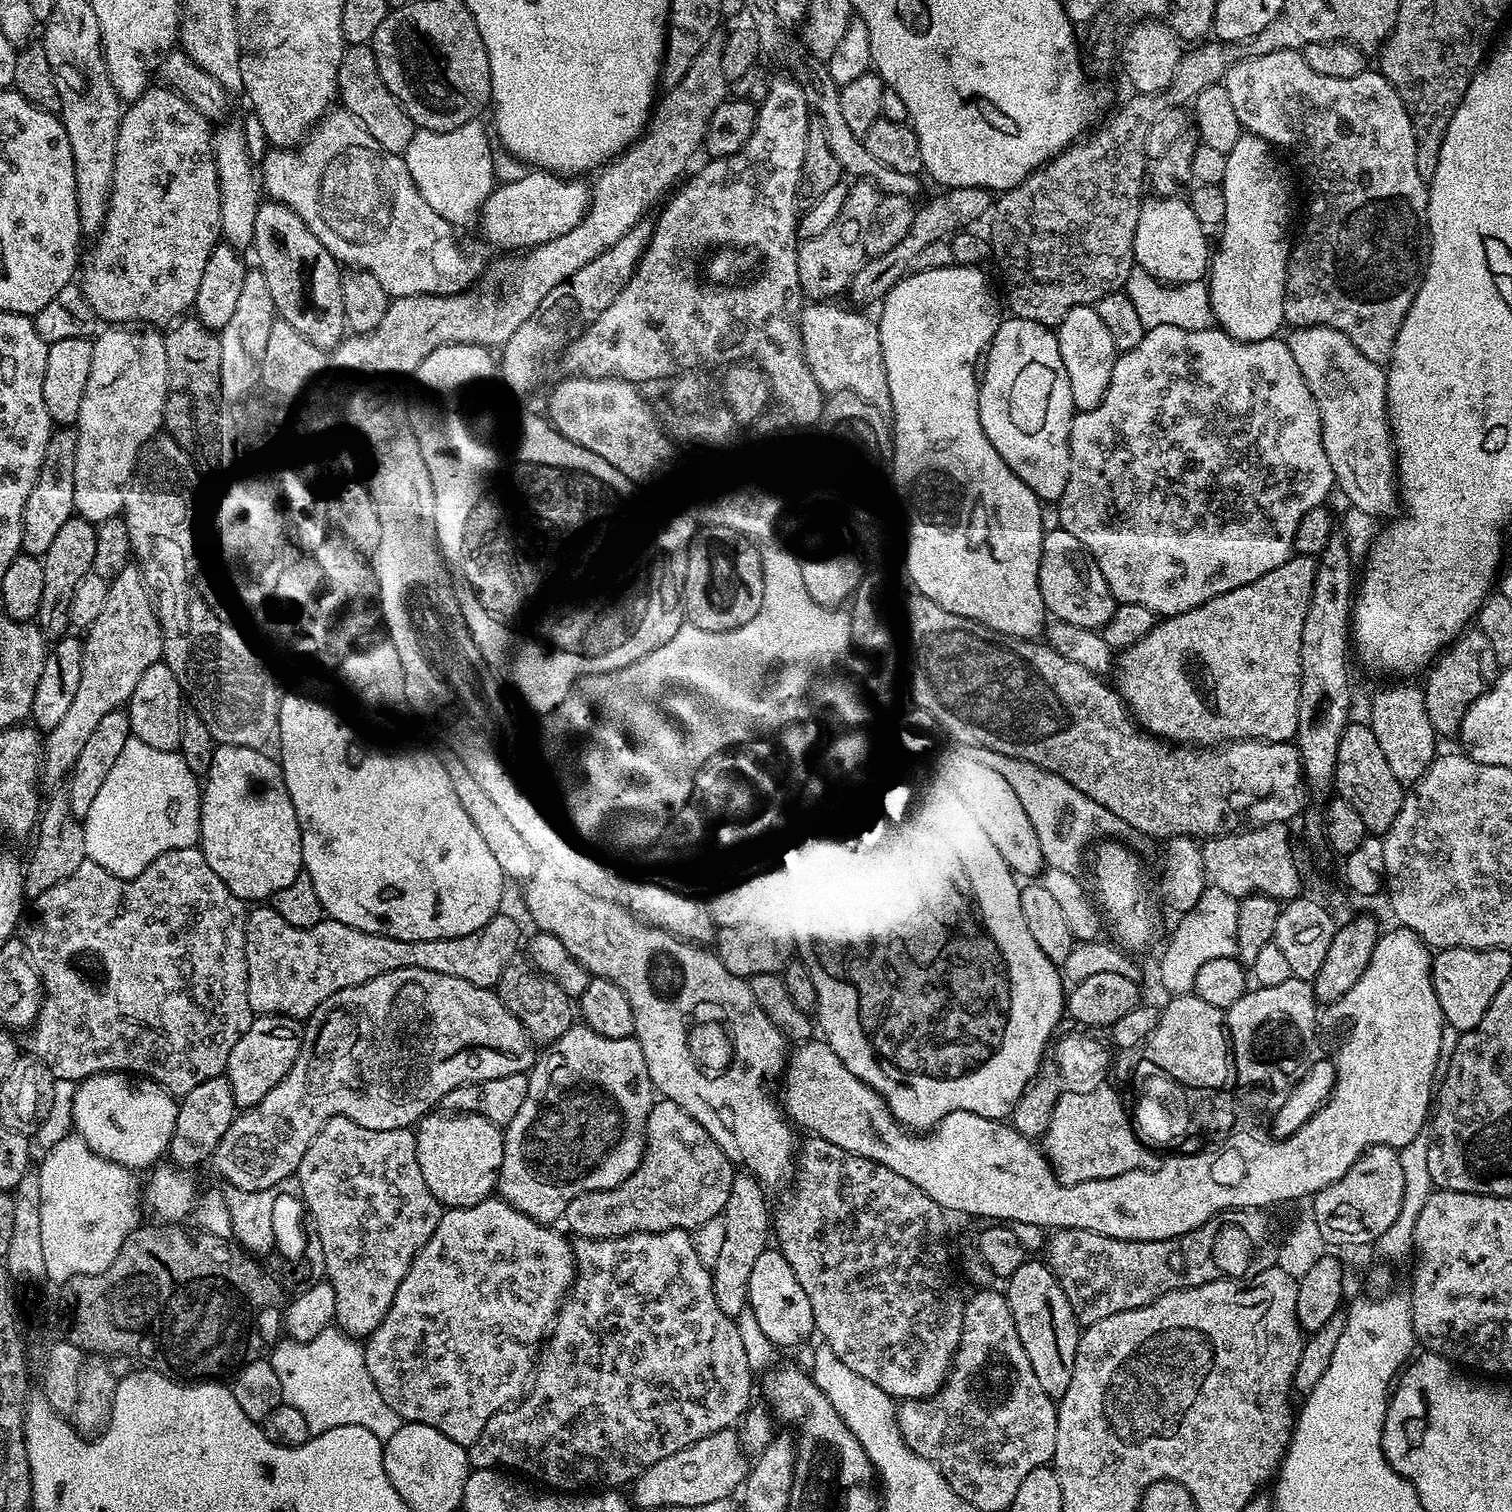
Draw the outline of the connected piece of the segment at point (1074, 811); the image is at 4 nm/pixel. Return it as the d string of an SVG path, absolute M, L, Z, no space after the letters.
M997 752L991 753L989 763L1014 787L1022 808L1026 810L1026 816L1038 834L1044 861L1049 867L1062 870L1063 873L1079 875L1082 872L1084 846L1100 838L1118 838L1129 833L1128 824L1119 816L1088 795L1082 794L1056 772L1046 771L1037 764Z

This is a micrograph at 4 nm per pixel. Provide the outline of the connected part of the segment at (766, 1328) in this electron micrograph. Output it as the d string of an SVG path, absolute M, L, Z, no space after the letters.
M766 1250L758 1254L748 1283L748 1305L753 1308L763 1333L772 1344L781 1349L788 1348L791 1344L800 1344L808 1335L813 1335L816 1323L810 1310L810 1298L806 1298L806 1290L802 1290L798 1278L794 1278L790 1262L786 1262L778 1250Z

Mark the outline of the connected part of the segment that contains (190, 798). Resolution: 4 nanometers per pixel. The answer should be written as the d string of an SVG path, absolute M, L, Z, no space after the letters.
M129 738L90 810L82 818L87 859L120 880L132 880L154 858L179 848L195 848L200 838L200 793L195 776L179 751L159 752Z

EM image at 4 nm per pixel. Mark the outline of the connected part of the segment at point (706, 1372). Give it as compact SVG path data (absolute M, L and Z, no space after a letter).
M671 1228L665 1232L631 1232L628 1236L615 1236L614 1238L606 1238L605 1240L586 1240L580 1238L572 1244L572 1252L576 1255L577 1277L564 1303L560 1305L560 1311L556 1314L556 1319L550 1329L550 1335L547 1337L546 1343L539 1349L538 1363L534 1368L534 1379L531 1381L530 1391L519 1402L505 1408L503 1412L499 1412L490 1417L482 1430L482 1434L478 1434L476 1441L467 1445L468 1463L473 1469L478 1468L477 1470L512 1470L508 1468L517 1468L520 1472L540 1472L540 1480L544 1483L541 1485L547 1486L552 1490L559 1490L564 1494L580 1494L585 1490L620 1490L623 1489L623 1484L628 1486L636 1481L646 1469L650 1466L654 1466L654 1462L662 1462L662 1458L670 1458L670 1454L678 1454L678 1450L689 1448L694 1442L698 1442L702 1438L706 1438L718 1430L733 1427L753 1403L752 1375L754 1375L754 1369L747 1362L746 1350L743 1349L741 1335L738 1332L735 1319L724 1313L722 1306L718 1306L718 1298L714 1298L711 1267L702 1263L698 1258L698 1254L692 1245L691 1235L689 1235L685 1229Z

